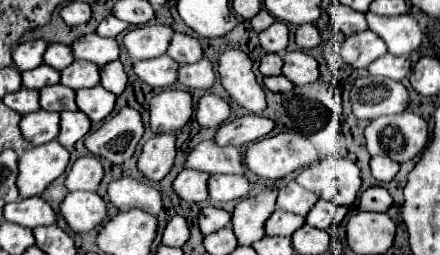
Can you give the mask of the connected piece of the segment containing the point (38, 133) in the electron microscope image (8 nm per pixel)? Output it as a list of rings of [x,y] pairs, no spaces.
[[[40,109],[30,115],[24,115],[22,121],[18,123],[18,127],[26,141],[30,141],[32,145],[44,145],[58,135],[58,123],[60,123],[58,113]]]

